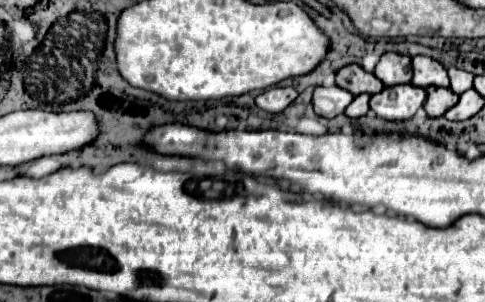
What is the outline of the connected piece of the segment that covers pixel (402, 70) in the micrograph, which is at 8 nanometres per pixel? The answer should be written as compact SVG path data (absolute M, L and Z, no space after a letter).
M386 52L376 64L374 74L386 86L408 84L412 80L412 58L404 54L396 54L396 52Z

